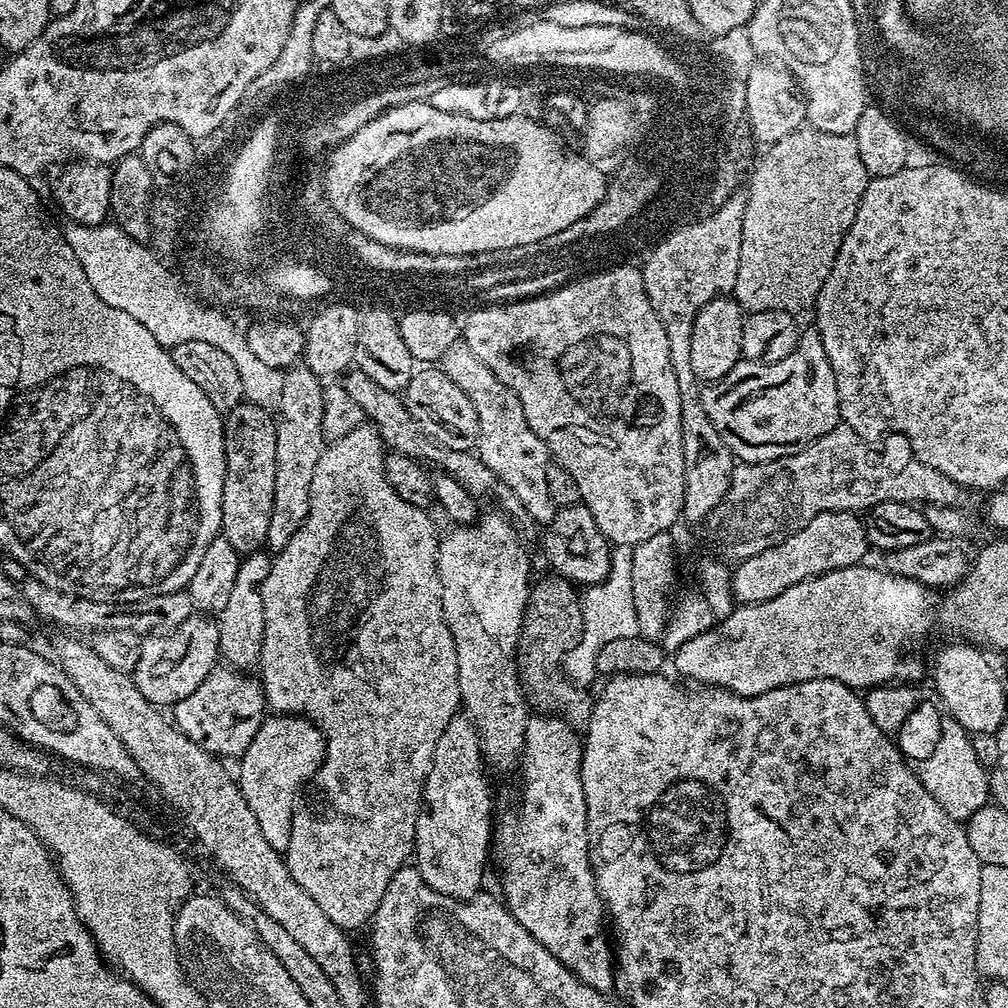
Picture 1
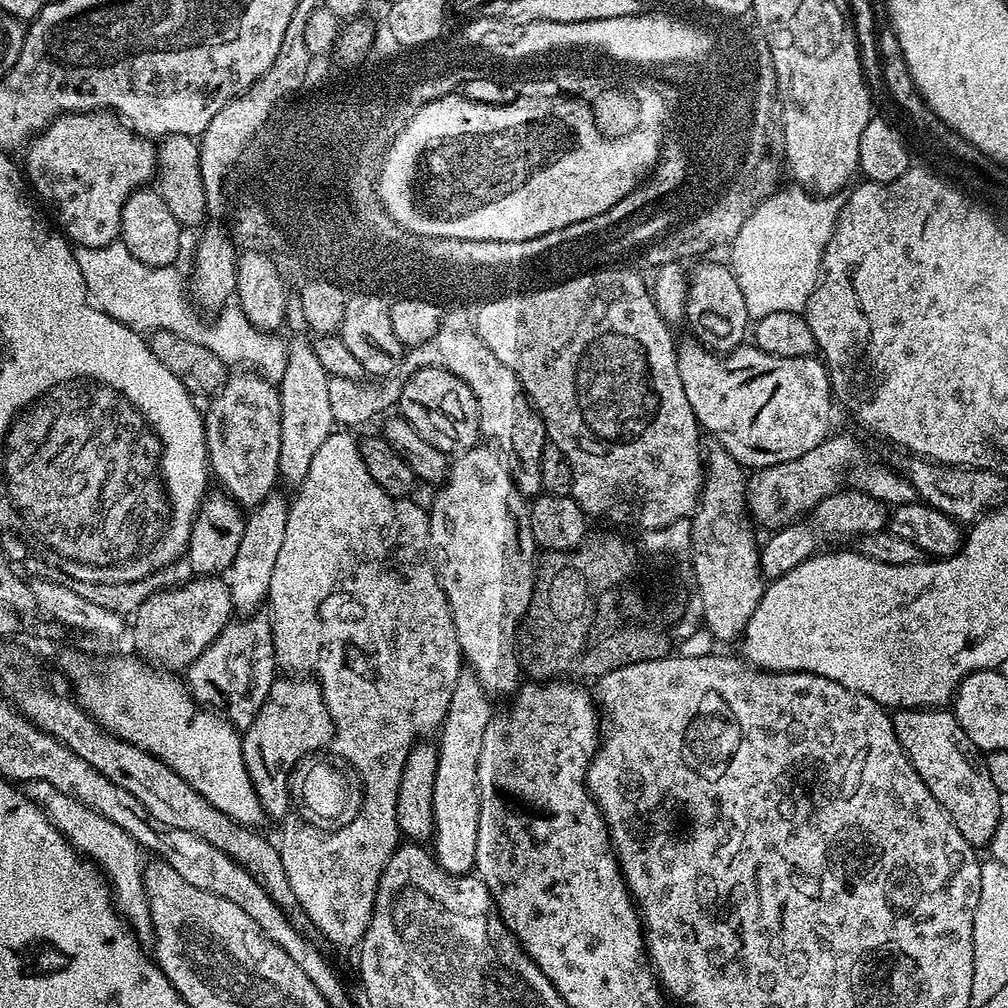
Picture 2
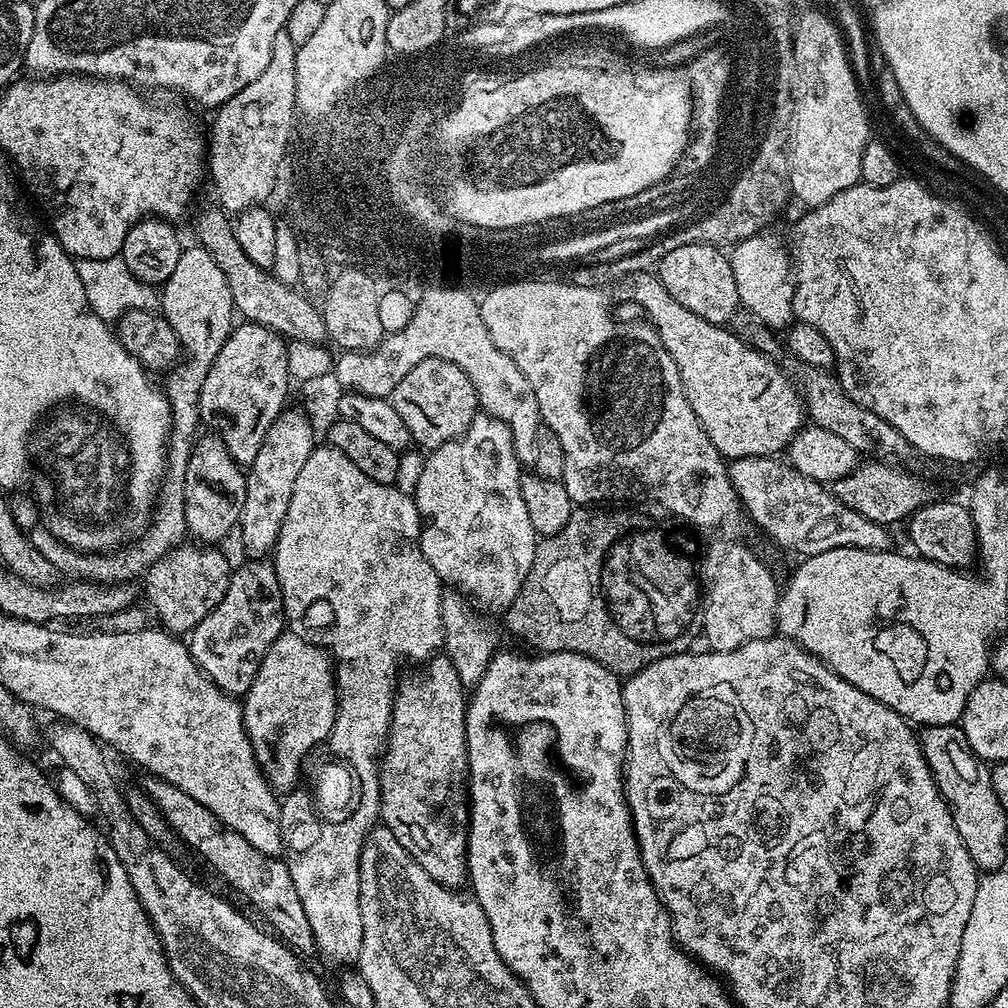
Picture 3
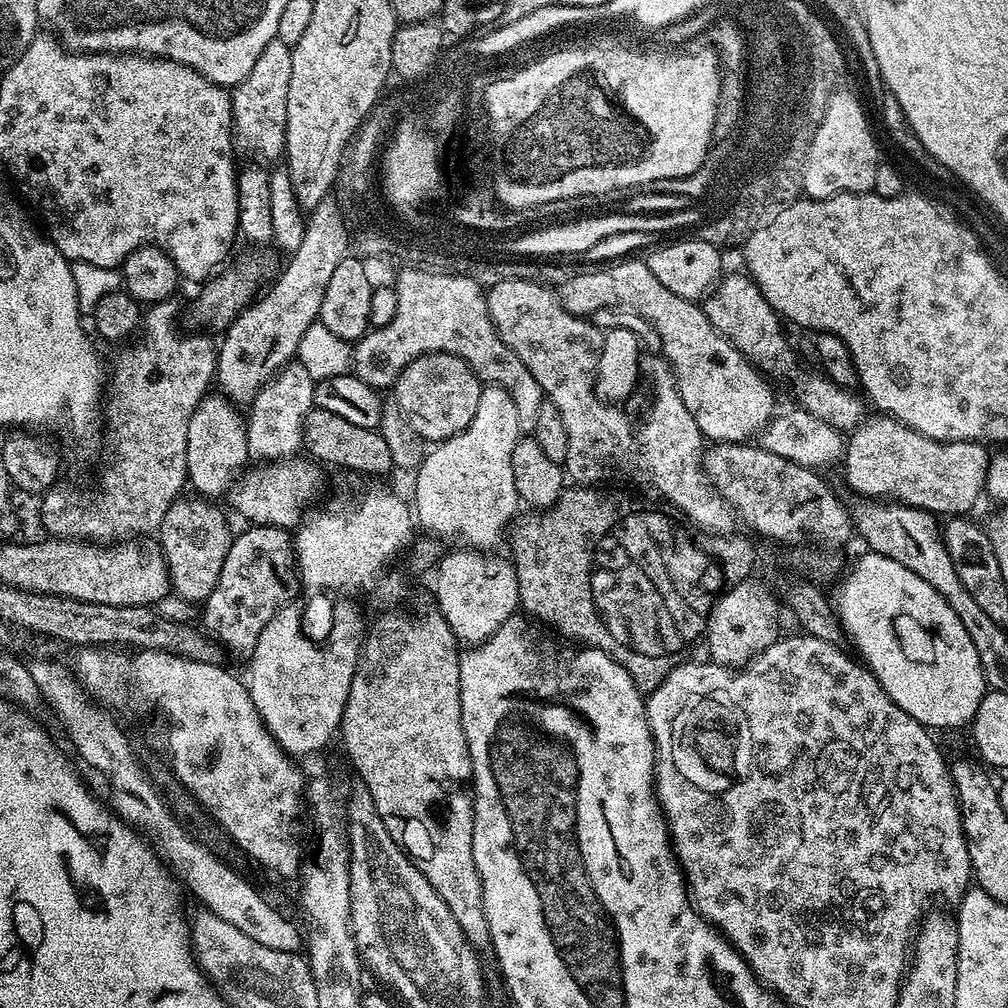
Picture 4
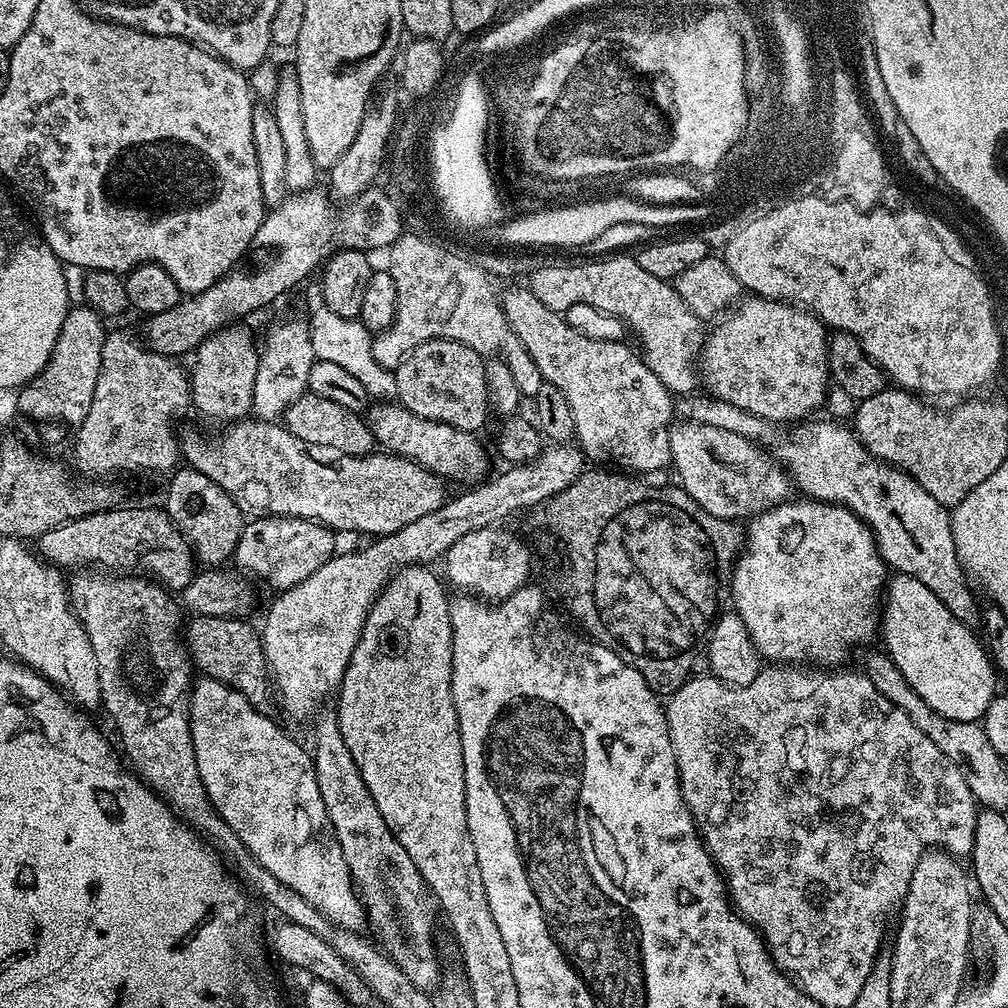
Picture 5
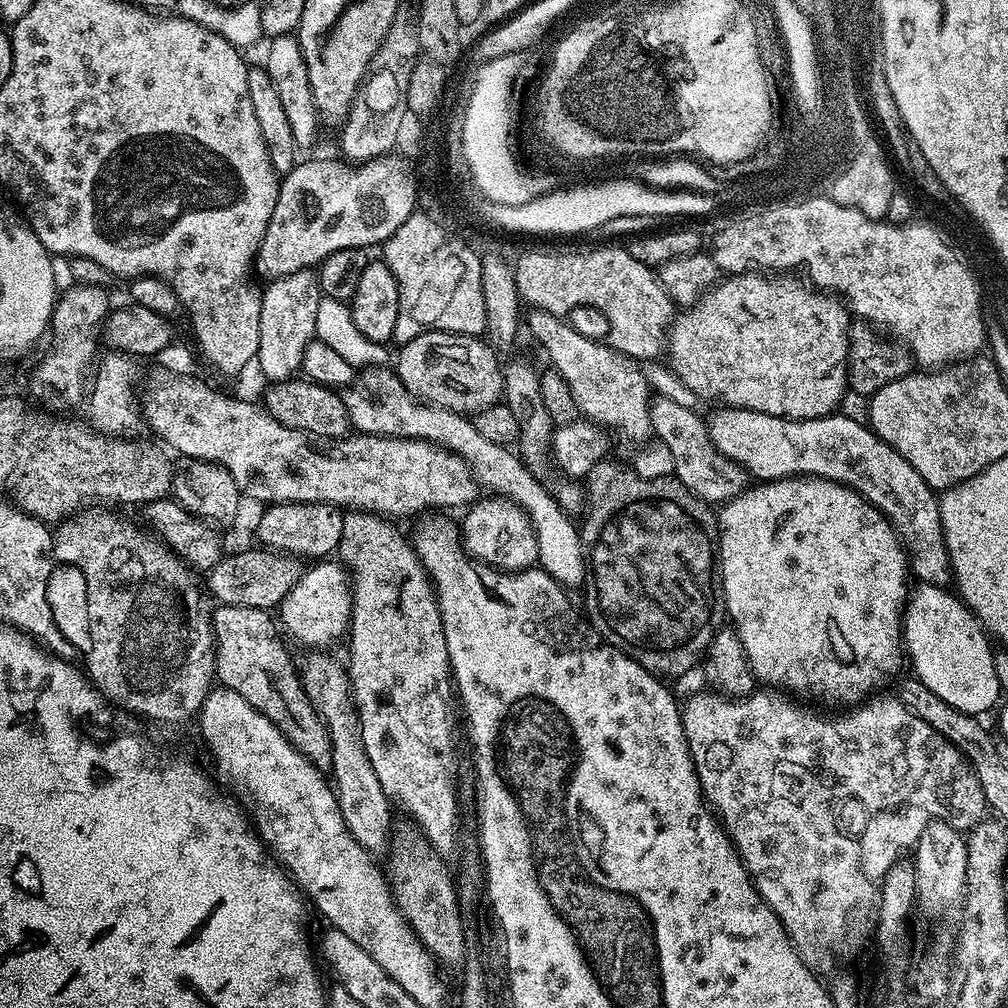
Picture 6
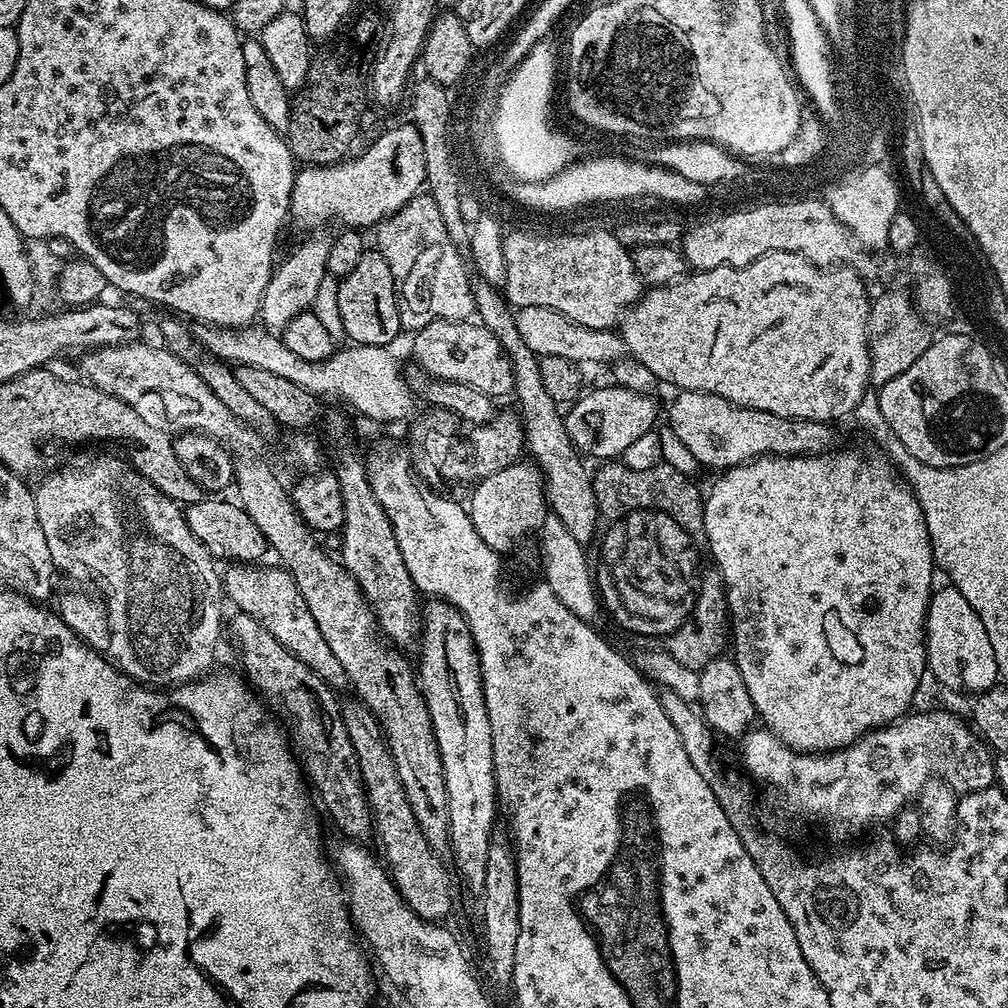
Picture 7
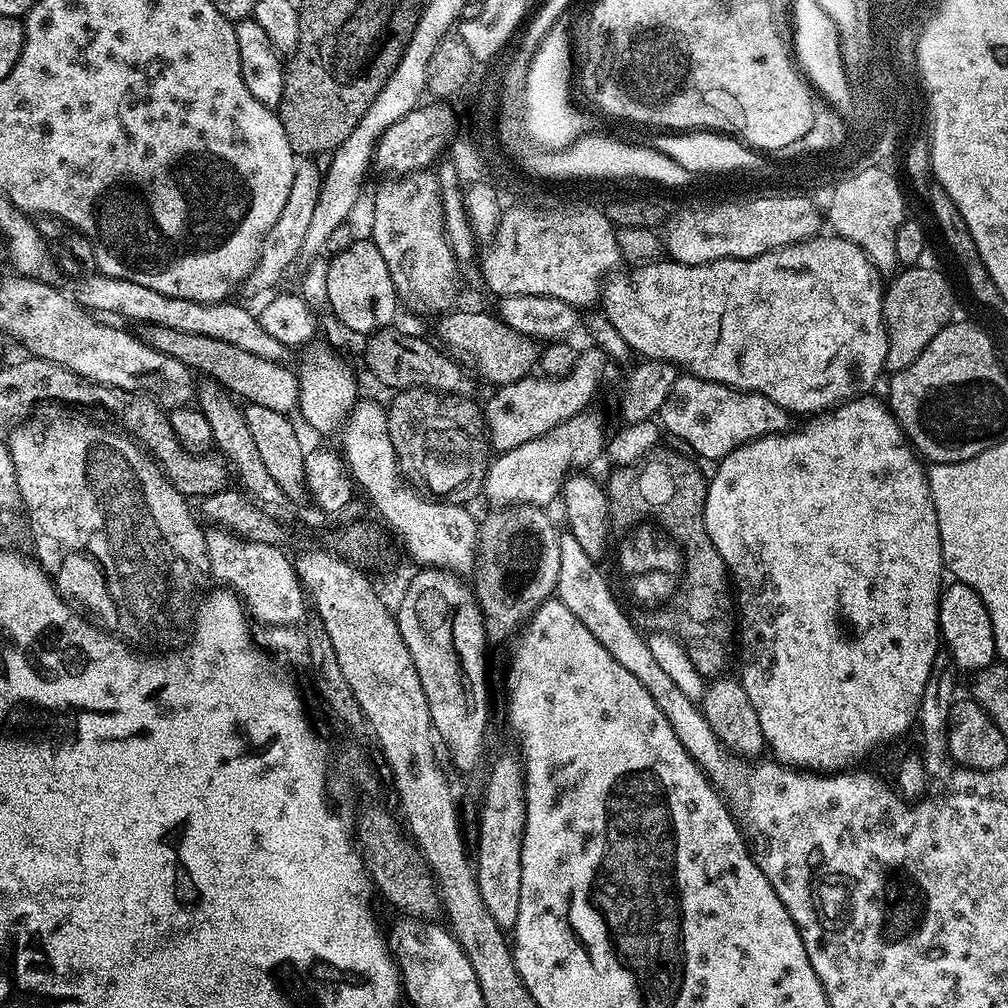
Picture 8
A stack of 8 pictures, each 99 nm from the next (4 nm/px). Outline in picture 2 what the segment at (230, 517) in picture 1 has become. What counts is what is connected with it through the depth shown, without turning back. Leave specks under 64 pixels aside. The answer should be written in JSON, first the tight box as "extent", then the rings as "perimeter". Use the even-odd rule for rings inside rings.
{"extent":[203,370,282,510],"perimeter":[[[236,370],[207,401],[208,412],[206,408],[203,413],[211,475],[244,510],[255,510],[278,484],[282,445],[279,396],[277,385],[259,372]]]}

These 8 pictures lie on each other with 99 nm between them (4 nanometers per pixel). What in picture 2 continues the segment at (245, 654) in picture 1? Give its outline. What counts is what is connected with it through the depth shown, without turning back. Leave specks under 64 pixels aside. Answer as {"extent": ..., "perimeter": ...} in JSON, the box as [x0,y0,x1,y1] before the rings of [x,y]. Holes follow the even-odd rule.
{"extent":[226,494,289,614],"perimeter":[[[271,494],[255,510],[247,513],[242,530],[242,542],[238,545],[238,554],[234,554],[234,562],[228,567],[226,573],[232,606],[237,613],[251,614],[268,599],[270,574],[274,574],[274,562],[278,559],[286,534],[289,507],[289,497]]]}

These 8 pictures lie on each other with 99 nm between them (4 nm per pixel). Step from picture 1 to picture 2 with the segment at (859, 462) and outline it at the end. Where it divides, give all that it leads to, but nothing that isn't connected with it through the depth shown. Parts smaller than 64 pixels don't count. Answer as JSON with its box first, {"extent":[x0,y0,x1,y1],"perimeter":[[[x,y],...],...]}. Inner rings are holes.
{"extent":[748,435,860,530],"perimeter":[[[829,435],[814,450],[806,450],[802,458],[794,458],[790,462],[775,464],[769,468],[757,468],[748,476],[748,510],[751,519],[757,525],[760,524],[767,530],[775,530],[791,524],[800,519],[801,516],[811,512],[818,502],[822,502],[830,494],[841,491],[844,474],[848,468],[852,468],[860,460],[860,444],[852,436]]]}

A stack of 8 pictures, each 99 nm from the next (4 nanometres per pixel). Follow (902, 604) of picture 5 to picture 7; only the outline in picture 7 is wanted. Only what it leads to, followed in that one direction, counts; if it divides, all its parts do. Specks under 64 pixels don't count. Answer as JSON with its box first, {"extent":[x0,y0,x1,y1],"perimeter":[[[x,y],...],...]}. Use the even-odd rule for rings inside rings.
{"extent":[924,586,1000,694],"perimeter":[[[951,586],[937,587],[932,599],[928,601],[928,617],[924,620],[924,645],[928,655],[927,671],[944,688],[952,692],[972,692],[979,694],[988,688],[997,687],[1000,671],[998,662],[994,662],[994,649],[990,646],[990,637],[986,634],[986,626],[982,626],[982,618],[974,614],[974,606],[962,598],[958,589]]]}

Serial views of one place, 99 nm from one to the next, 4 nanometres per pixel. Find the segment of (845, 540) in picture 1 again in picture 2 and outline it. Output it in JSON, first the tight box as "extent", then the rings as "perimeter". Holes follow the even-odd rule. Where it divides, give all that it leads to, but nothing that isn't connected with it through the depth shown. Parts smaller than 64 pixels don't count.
{"extent":[760,490,889,581],"perimeter":[[[863,490],[835,492],[818,502],[818,506],[814,506],[811,512],[801,516],[799,520],[775,529],[769,535],[772,537],[763,541],[760,549],[760,570],[769,581],[776,580],[782,574],[794,570],[794,566],[819,553],[827,545],[824,544],[827,540],[840,540],[843,536],[861,538],[870,532],[883,532],[889,520],[889,509],[870,493]]]}

